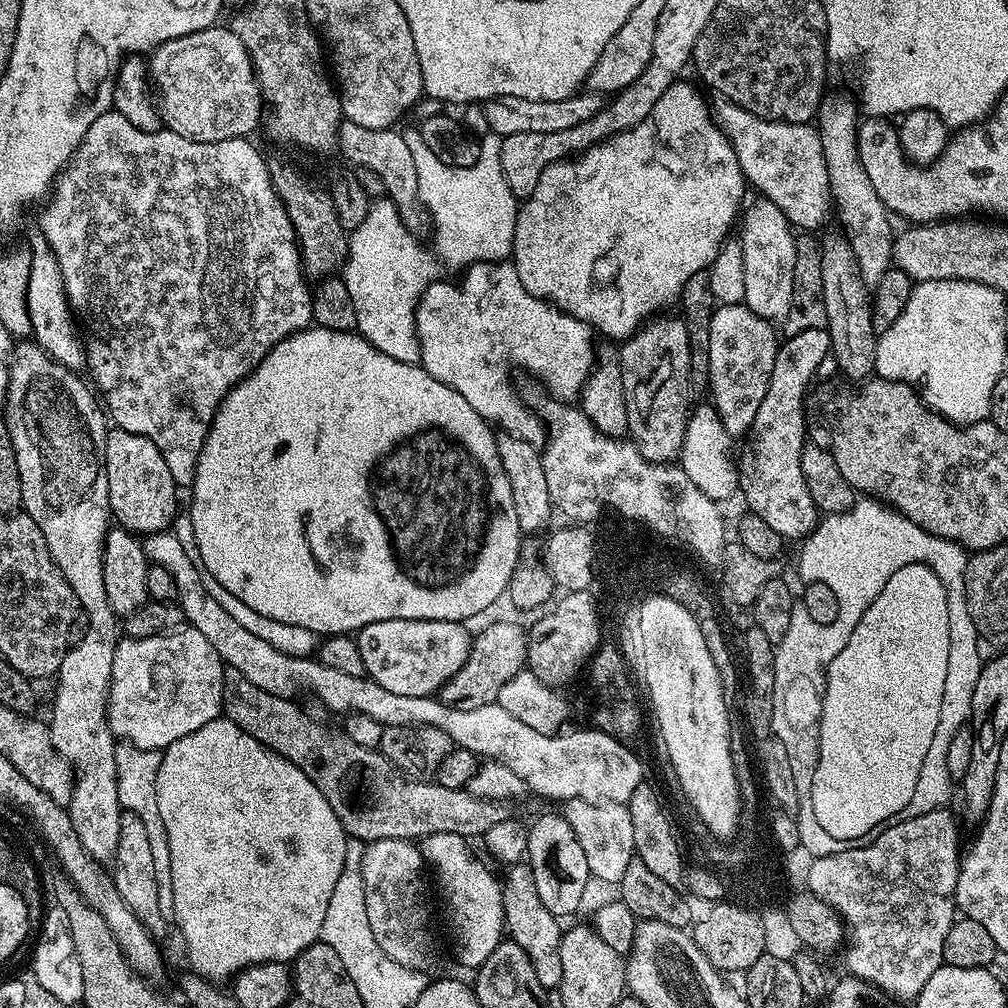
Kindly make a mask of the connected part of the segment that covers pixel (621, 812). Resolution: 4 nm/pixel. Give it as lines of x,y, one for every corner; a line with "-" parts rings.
566,800
562,804
562,815
578,837
582,851
586,854
586,866
589,877
605,880
612,886
619,885
626,866
636,855
634,846
634,826
630,823
630,814
622,804
591,804
585,800

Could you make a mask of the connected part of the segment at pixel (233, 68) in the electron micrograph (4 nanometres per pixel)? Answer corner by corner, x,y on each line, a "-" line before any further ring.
213,26
167,40
150,53
151,83
163,127
194,142
248,138
262,124
260,87
246,46
242,46
231,27
220,27

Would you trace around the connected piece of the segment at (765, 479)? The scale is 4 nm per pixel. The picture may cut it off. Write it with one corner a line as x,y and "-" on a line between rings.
819,328
802,330
802,334
787,337
777,347
770,386
766,386
766,398
762,398
762,406
758,406
758,414
754,414
754,422
743,441
744,453
741,456
739,453
738,456
738,492
741,497
744,495
744,500
748,503
747,511
778,530
778,534
788,542
803,541
818,523
814,498
810,498
810,490
806,490
806,478
802,478
802,450
806,443
804,402
819,370
819,364
829,359
831,346
827,328

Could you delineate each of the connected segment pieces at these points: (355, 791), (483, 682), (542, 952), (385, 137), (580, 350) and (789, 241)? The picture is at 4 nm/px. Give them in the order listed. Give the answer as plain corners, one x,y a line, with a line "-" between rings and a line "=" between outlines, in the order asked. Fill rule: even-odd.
225,667
222,682
222,698
224,699
223,715
234,726
246,730
250,738
262,742
267,748
272,748
282,758
294,762
294,766
301,768
309,778
322,790
326,802
338,814
338,822
342,822
345,832
353,840
371,842
374,840
411,840
419,842
430,834
458,834
465,838
482,838
497,822
513,819
513,805
506,800
487,800
470,794
463,788
447,788
427,779
409,778
399,768
395,768
385,756
375,748
358,746
358,742
350,742
343,735
332,737
322,729
312,729
310,721
304,717
300,708
292,705
291,699
275,696
262,686
254,686
240,671
=
496,620
488,624
480,633
472,636
472,648
466,662
454,678
450,678
440,688
438,699
441,703
458,710
475,710
477,706
495,704
498,690
514,678
514,674
525,671
528,633
512,620
=
527,863
511,865
505,872
508,873
502,876
502,910
507,935
526,950
526,958
530,958
530,966
534,966
534,974
538,974
542,987
545,990
559,989
562,982
561,921
542,906
542,898
538,898
538,890
534,887
534,874
=
344,120
340,125
338,152
356,168
374,170
378,178
382,178
387,199
400,209
400,219
404,227
417,238
429,235
430,217
418,194
418,166
414,166
414,157
410,154
410,146
406,146
403,131
383,128
382,130
366,130
366,126
358,126
355,122
=
491,260
490,262
482,262
481,264
472,264
470,267
463,269
460,280
460,288
456,284
447,284
443,278
437,279
428,285
428,289
420,295
416,302
416,340
420,343
420,362
419,365
432,375
438,378
438,382
442,382
446,386
450,386
450,390
458,390
458,394
462,394
462,398
466,398
466,402
470,402
470,406
474,406
474,410
478,410
478,414
483,420
491,422
493,425
499,426
505,432
511,432
516,439
522,442
530,442
535,448
543,449
546,439
546,429
539,416
533,414
525,404
521,404
519,395
514,391
514,384
508,381
508,364
517,364
520,368
525,368
528,372
533,372
533,377
538,378
539,383
543,384
545,389
557,400
572,402
579,397
582,386
586,382
586,378
592,372
594,363
594,344
592,348
592,336
594,337
594,329
591,328
584,320
579,320
573,316
566,316
559,308
549,304
547,300
540,300
537,296
531,296
529,292
522,286
522,278
518,278
518,270
510,262
501,262
499,260
=
760,198
757,204
749,203
742,216
744,229
738,243
742,250
744,271
743,304
761,320
783,322
790,314
794,294
794,262
796,261
796,236
786,214
774,202
-
749,207
749,208
748,208
-
748,212
748,213
747,213

